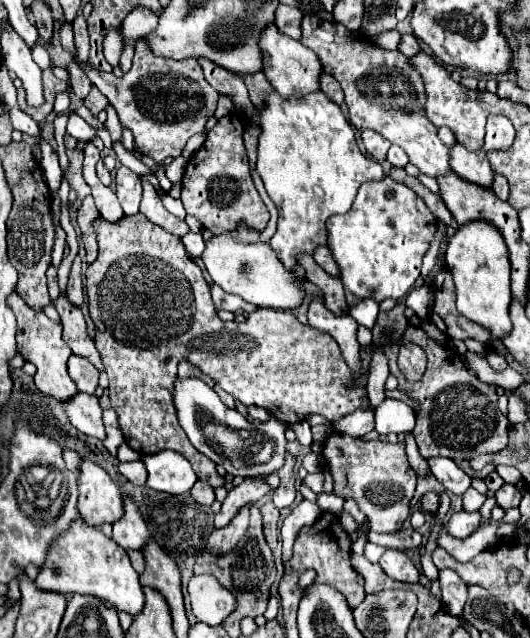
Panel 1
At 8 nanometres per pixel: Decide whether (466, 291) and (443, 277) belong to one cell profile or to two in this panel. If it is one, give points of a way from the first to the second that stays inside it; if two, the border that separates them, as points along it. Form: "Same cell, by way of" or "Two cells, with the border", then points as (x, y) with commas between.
Two cells, with the border (445, 266), (451, 273), (455, 283), (457, 310), (466, 319), (471, 320), (471, 322), (482, 326), (486, 331), (490, 332), (490, 344), (485, 345)

